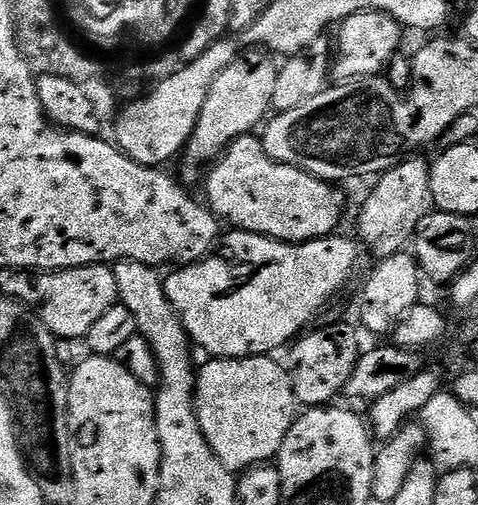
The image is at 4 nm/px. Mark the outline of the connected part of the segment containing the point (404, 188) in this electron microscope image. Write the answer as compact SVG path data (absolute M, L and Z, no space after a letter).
M416 155L377 178L358 217L359 240L363 246L367 245L375 260L401 254L417 234L420 221L432 207L429 175L429 160Z

